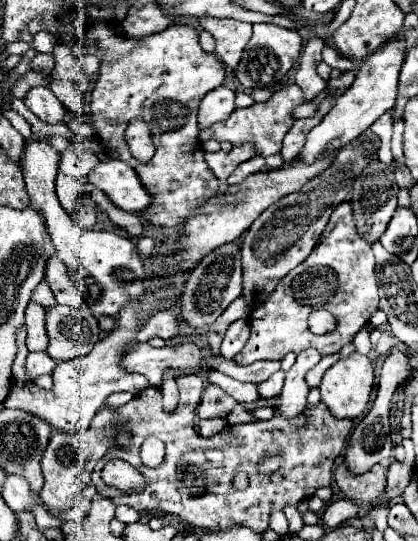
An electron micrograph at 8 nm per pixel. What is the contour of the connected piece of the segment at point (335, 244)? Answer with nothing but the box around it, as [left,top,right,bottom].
[233,201,379,367]

